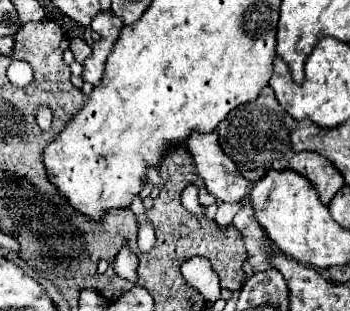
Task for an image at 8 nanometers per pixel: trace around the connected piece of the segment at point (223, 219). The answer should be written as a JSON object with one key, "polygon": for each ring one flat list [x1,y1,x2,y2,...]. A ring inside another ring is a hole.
{"polygon":[[243,198,243,202,239,202,239,204,227,204,227,202,219,202,217,206,219,206,219,210,217,210,217,214,215,214,215,222,219,224,219,226,229,226,231,224,231,220,233,220,233,216,235,216,235,212,239,210,239,208,243,208,243,204,249,204,249,198]]}

